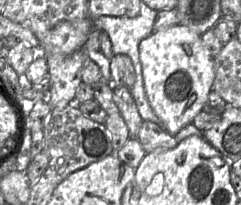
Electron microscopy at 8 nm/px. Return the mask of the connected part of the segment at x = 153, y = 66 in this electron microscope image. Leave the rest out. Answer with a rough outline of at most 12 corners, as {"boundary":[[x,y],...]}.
{"boundary":[[187,26],[139,43],[147,100],[171,135],[192,123],[215,78]]}

